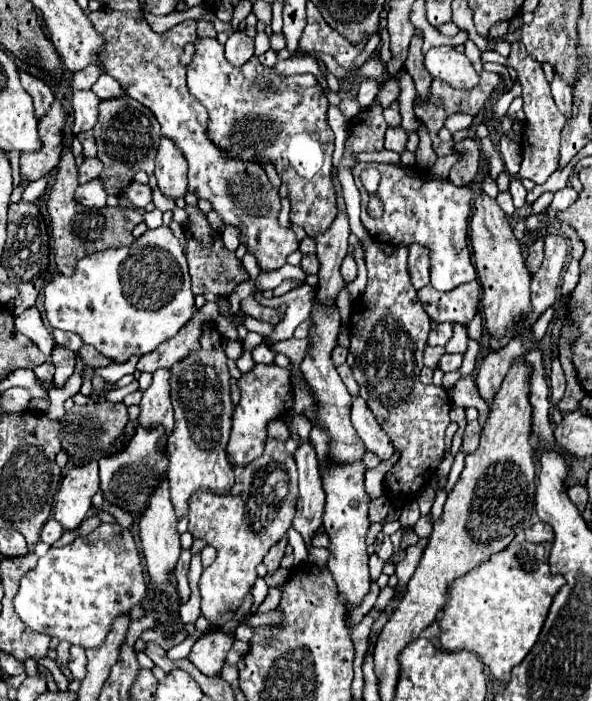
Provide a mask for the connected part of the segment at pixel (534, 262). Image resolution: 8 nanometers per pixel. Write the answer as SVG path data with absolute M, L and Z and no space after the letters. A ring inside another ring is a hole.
M538 239L532 247L530 247L530 255L526 259L526 265L528 265L528 271L530 273L536 273L540 269L540 263L542 263L542 257L544 257L544 239Z

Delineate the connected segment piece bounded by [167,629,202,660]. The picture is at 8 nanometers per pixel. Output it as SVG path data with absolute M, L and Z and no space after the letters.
M195 630L192 634L180 644L174 646L167 651L167 657L172 660L178 660L188 657L191 648L194 643L202 636L202 633L199 630Z

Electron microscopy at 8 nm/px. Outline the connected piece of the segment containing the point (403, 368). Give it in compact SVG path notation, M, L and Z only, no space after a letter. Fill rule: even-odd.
M362 241L362 247L368 283L362 297L354 301L350 317L350 353L356 357L352 373L360 385L360 397L364 397L376 421L392 439L394 451L400 453L396 465L384 477L386 497L394 505L406 505L430 481L444 457L450 397L442 387L422 385L418 379L424 367L422 353L430 333L430 317L424 313L408 277L408 247L400 245L390 257L374 243L366 245Z

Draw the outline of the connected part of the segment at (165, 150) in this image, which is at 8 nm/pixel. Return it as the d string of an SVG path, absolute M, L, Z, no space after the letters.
M162 137L156 153L156 169L154 169L160 191L170 199L184 197L188 191L186 171L188 171L188 163L184 159L184 153L168 137Z

